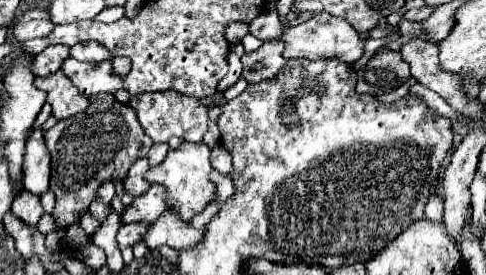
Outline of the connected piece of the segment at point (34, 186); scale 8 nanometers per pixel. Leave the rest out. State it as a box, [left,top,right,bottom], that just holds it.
[23,129,51,195]

